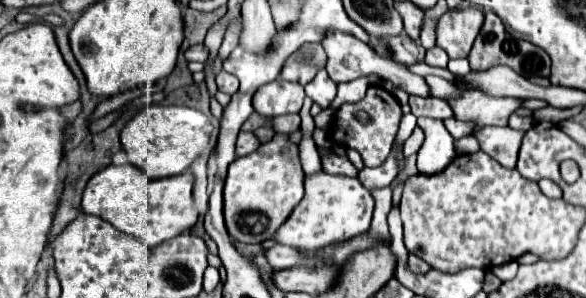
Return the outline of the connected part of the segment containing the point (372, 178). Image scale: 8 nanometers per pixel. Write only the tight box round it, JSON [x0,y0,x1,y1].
[359,152,397,192]

